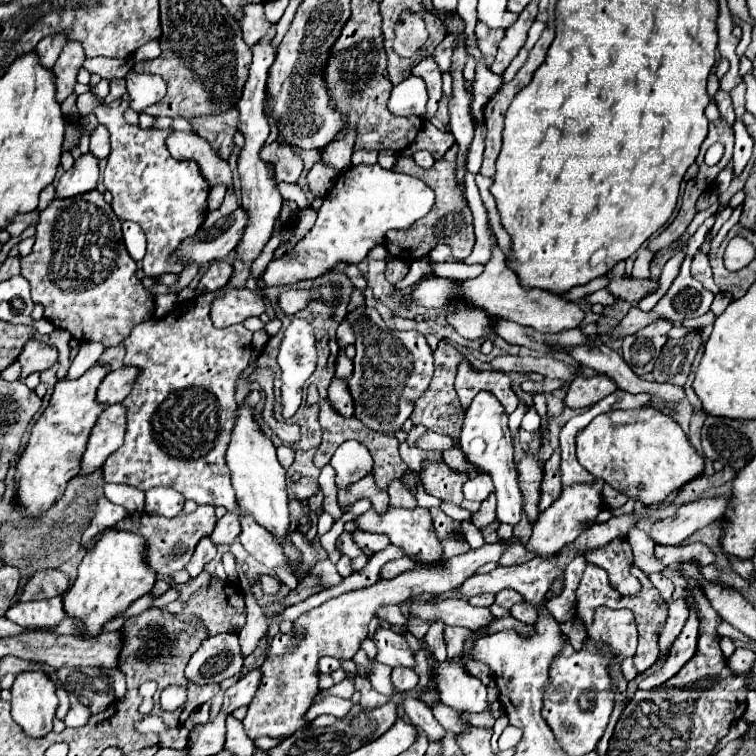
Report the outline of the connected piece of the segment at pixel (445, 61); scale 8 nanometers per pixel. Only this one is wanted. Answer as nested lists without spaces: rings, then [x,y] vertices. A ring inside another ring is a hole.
[[[446,35],[446,39],[444,39],[444,41],[442,41],[442,43],[436,47],[436,51],[432,53],[432,57],[434,57],[434,61],[438,63],[438,67],[440,67],[440,71],[442,71],[442,73],[450,69],[452,47],[454,47],[454,37]]]

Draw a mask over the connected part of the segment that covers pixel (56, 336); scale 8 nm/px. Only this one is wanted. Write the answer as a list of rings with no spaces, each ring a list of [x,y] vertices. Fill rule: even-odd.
[[[56,328],[50,334],[49,338],[49,343],[58,350],[58,360],[63,363],[63,366],[59,366],[58,371],[56,371],[56,377],[58,377],[58,381],[60,381],[60,379],[64,379],[64,377],[67,376],[68,369],[71,364],[69,347],[71,335],[68,333],[68,331]]]

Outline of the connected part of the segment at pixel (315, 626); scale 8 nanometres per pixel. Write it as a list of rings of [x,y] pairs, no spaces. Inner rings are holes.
[[[518,539],[500,541],[494,545],[484,545],[482,549],[470,549],[470,553],[452,557],[446,561],[450,569],[446,573],[430,573],[430,569],[414,569],[410,573],[402,573],[396,579],[382,579],[372,587],[358,589],[344,593],[340,597],[334,597],[320,607],[304,613],[293,623],[292,631],[287,634],[278,633],[266,651],[266,661],[260,667],[262,679],[258,685],[256,695],[252,697],[248,705],[248,715],[242,721],[244,729],[250,739],[254,737],[272,737],[272,739],[284,739],[290,737],[294,731],[304,729],[310,725],[310,721],[304,719],[306,711],[314,703],[314,697],[318,695],[318,659],[320,657],[336,657],[336,659],[352,659],[356,651],[360,649],[362,639],[368,633],[368,623],[374,617],[376,609],[390,603],[402,603],[406,597],[412,597],[414,593],[446,593],[454,587],[460,587],[466,577],[470,577],[480,565],[488,561],[498,561],[502,555],[502,549],[510,543],[518,543]],[[328,633],[328,645],[314,645],[316,641],[326,641]]]

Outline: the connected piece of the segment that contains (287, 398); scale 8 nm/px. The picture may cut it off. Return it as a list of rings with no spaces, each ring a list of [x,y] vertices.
[[[294,317],[292,323],[284,329],[278,365],[282,369],[282,417],[288,419],[300,407],[304,381],[314,373],[316,367],[314,331],[306,319]]]

